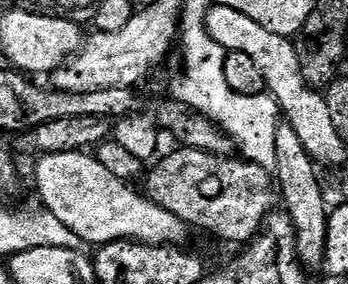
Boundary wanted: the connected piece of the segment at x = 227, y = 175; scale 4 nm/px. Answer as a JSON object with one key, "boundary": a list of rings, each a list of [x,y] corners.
{"boundary":[[[183,146],[175,150],[177,152],[169,156],[161,155],[147,169],[142,180],[147,198],[177,215],[193,229],[201,228],[232,244],[247,245],[260,231],[269,212],[273,211],[273,177],[261,166],[235,155],[215,156]]]}

